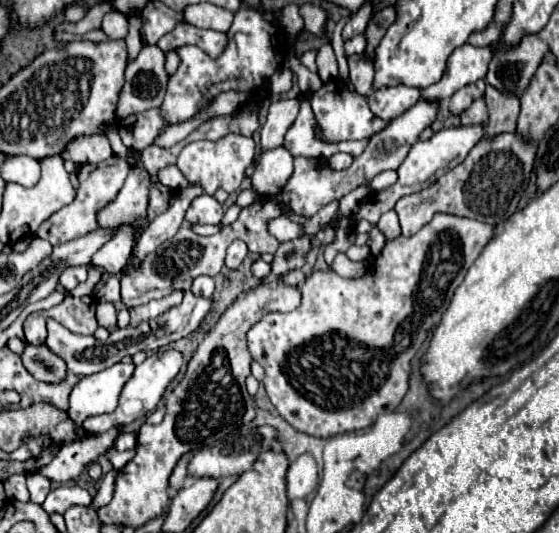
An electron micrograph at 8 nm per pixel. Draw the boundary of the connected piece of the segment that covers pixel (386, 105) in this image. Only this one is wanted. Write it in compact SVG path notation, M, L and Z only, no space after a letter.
M401 85L401 87L383 87L383 89L373 91L367 97L371 111L383 121L391 121L391 119L403 115L419 99L421 99L421 89L405 87L405 85Z

